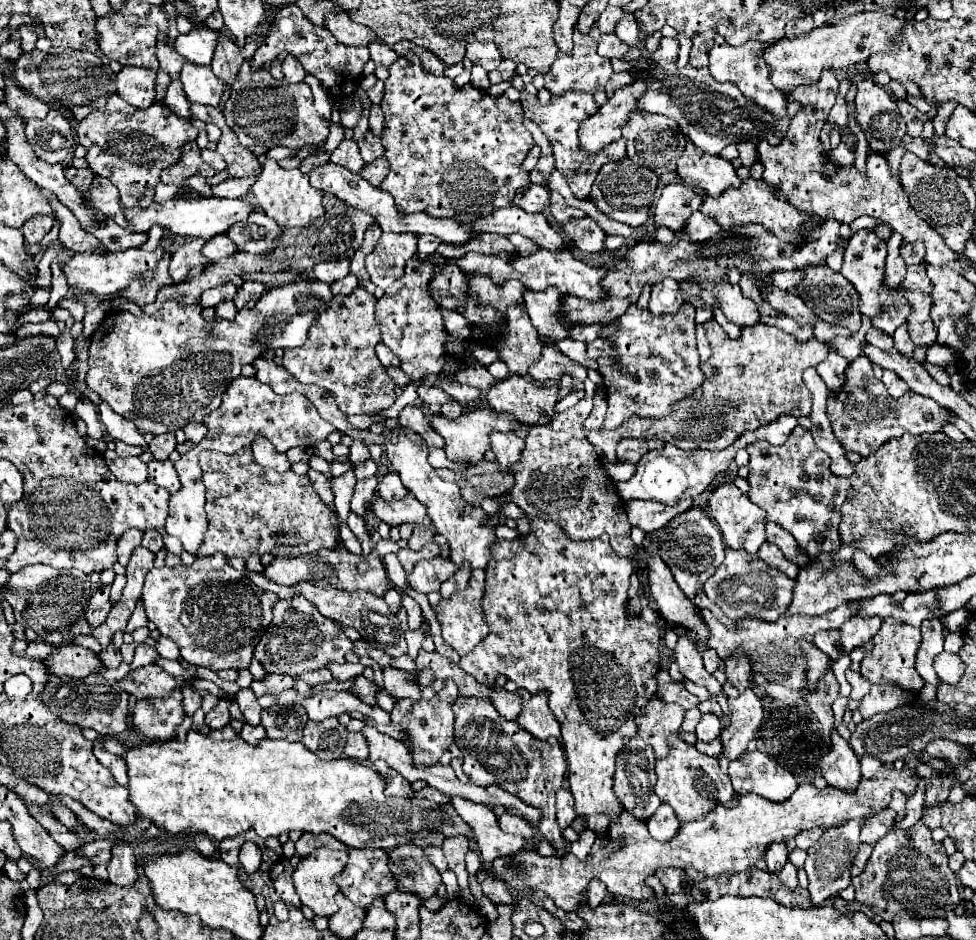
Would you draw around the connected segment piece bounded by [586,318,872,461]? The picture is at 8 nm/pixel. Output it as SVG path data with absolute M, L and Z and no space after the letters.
M867 318L862 319L862 324L859 331L846 338L837 335L833 341L822 343L816 337L812 337L806 343L800 343L796 337L776 329L776 327L768 327L764 323L758 325L750 325L750 327L742 327L742 337L738 339L730 339L726 335L726 331L712 319L708 323L704 323L706 329L706 337L710 341L710 349L712 355L708 361L702 361L702 371L704 371L704 383L686 399L678 401L678 405L674 407L674 413L658 419L658 417L630 417L628 421L624 421L618 429L612 431L590 431L586 437L588 441L602 449L607 458L611 461L616 461L616 445L622 437L636 437L636 439L662 439L668 443L676 443L678 447L684 449L726 449L730 447L744 431L754 431L760 425L766 425L774 419L778 419L780 415L794 415L796 419L802 415L810 415L810 407L812 407L812 393L806 389L804 381L802 381L802 371L806 367L814 367L820 361L826 359L826 353L834 347L841 352L841 355L846 357L849 362L852 362L861 354L862 347L867 343L866 333L871 327L871 322Z

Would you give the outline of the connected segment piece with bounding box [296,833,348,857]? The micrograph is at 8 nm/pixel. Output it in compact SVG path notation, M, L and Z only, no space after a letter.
M304 833L300 837L300 841L296 843L296 853L300 857L306 857L310 855L314 849L318 847L330 847L330 849L338 849L338 851L348 851L346 845L342 845L338 839L330 837L328 833L322 833L322 835L310 835L310 833Z

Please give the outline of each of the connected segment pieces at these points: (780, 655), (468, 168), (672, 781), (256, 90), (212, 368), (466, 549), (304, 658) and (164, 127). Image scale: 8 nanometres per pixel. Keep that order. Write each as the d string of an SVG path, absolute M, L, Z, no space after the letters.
M844 603L834 611L828 611L824 615L816 615L816 617L808 617L808 615L788 615L778 619L776 623L768 623L762 619L738 619L736 627L724 627L708 609L700 609L700 615L704 617L708 631L710 631L710 639L706 641L706 647L714 647L718 657L728 659L736 653L736 649L744 649L746 657L752 663L752 669L758 669L758 673L766 673L766 677L770 677L770 681L778 681L780 685L788 685L790 689L802 689L802 685L806 685L806 661L802 661L802 657L798 657L798 641L800 637L806 637L808 641L814 639L814 635L822 629L834 629L838 625L842 625L846 619L850 619L854 615L854 603Z
M408 55L408 57L400 57L392 67L390 67L390 77L388 81L384 83L386 85L386 95L384 95L384 101L382 101L382 111L384 111L384 131L382 131L382 145L384 145L384 157L390 161L390 173L388 177L382 181L380 189L386 189L398 209L402 209L402 213L426 213L430 217L452 217L452 219L458 219L460 223L470 223L470 221L476 221L480 217L486 217L490 213L494 213L494 209L498 207L508 207L514 199L514 191L520 191L524 187L528 187L530 183L530 175L526 171L522 171L522 163L528 155L528 151L534 147L534 139L530 135L530 131L524 127L522 123L522 105L520 101L510 101L508 97L490 97L486 91L480 91L480 89L474 89L472 85L466 85L462 89L456 89L452 79L448 77L434 77L430 73L426 73L418 61L416 55Z
M672 733L672 737L668 739L668 745L670 745L670 753L662 759L656 759L658 781L654 785L654 791L664 803L668 803L674 809L676 817L682 823L700 819L706 813L710 813L720 801L728 803L732 799L734 789L730 785L730 777L720 771L718 759L698 753L696 747L682 741L678 733Z
M250 59L242 63L236 75L236 81L232 85L232 95L224 107L224 119L226 125L238 135L244 147L262 145L270 149L280 145L280 147L300 149L304 145L322 143L330 133L328 123L320 115L316 115L312 91L306 83L296 83L296 85L286 85L286 81L274 83L274 77L268 71L252 73Z
M300 279L288 285L272 287L262 295L254 309L240 309L234 321L220 321L216 317L212 333L206 333L206 321L202 317L202 308L199 304L180 305L174 301L166 301L164 307L150 317L112 313L100 323L100 327L92 335L86 385L88 389L96 391L100 399L112 407L114 413L132 419L140 433L174 433L192 421L200 423L204 415L214 411L220 405L230 381L240 375L242 365L252 363L266 349L302 347L306 343L310 325L314 325L314 317L318 317L318 313L326 309L330 297L334 297L330 285L322 281Z
M384 429L384 453L390 461L390 465L398 471L404 487L418 497L418 501L422 501L428 509L428 517L432 519L434 527L438 529L440 535L446 535L448 545L450 545L450 559L460 567L464 561L468 561L472 565L472 569L486 569L488 561L490 561L490 549L488 545L496 539L494 535L494 527L484 525L484 517L486 513L482 511L482 507L470 507L466 501L462 501L460 497L460 489L456 483L448 483L444 479L440 479L434 471L434 467L430 467L428 463L428 447L426 441L410 431L410 429L400 429L396 441L392 441L392 429Z
M302 595L292 599L278 599L272 607L274 619L268 625L268 633L262 635L256 645L254 657L264 665L268 673L298 677L306 671L324 669L330 663L344 663L344 655L352 651L352 641L344 635L342 627L332 619L326 619L316 605L310 605Z
M110 95L106 107L90 113L86 119L82 119L82 123L78 127L78 141L88 149L86 161L90 163L92 173L96 173L98 177L110 179L118 187L122 207L136 207L136 205L146 207L146 205L150 205L154 201L154 189L160 183L162 169L174 165L180 159L182 145L188 141L194 141L196 135L198 135L198 129L194 129L190 125L190 119L178 117L166 105L154 103L148 109L134 109L132 105L128 105L118 95Z

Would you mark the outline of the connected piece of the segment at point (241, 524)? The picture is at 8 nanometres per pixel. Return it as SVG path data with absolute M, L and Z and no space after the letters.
M242 447L232 455L202 451L200 467L206 485L208 529L204 533L204 543L198 549L198 557L216 551L224 553L228 559L248 559L250 555L264 553L276 557L298 557L324 547L336 547L336 515L330 513L318 497L308 475L264 469L254 461L250 447Z

